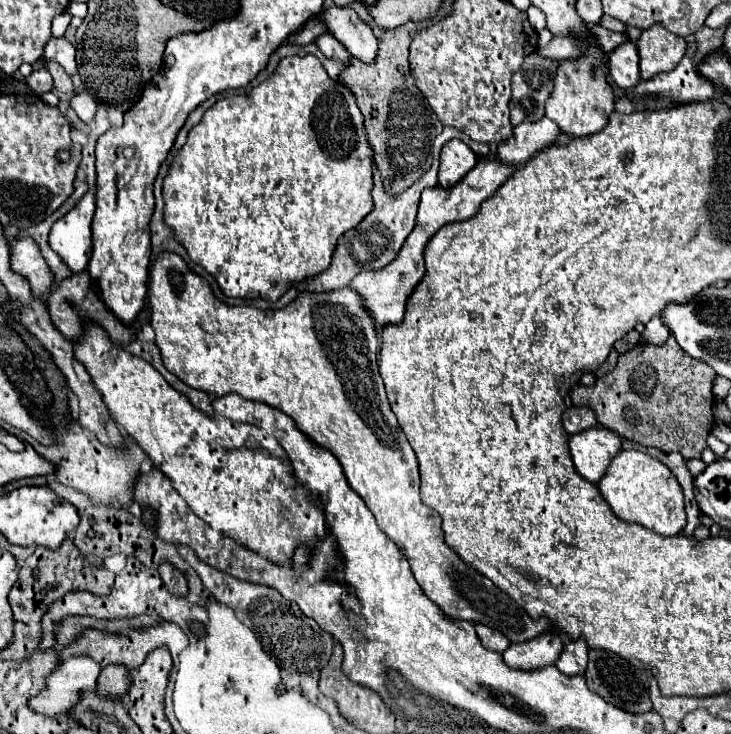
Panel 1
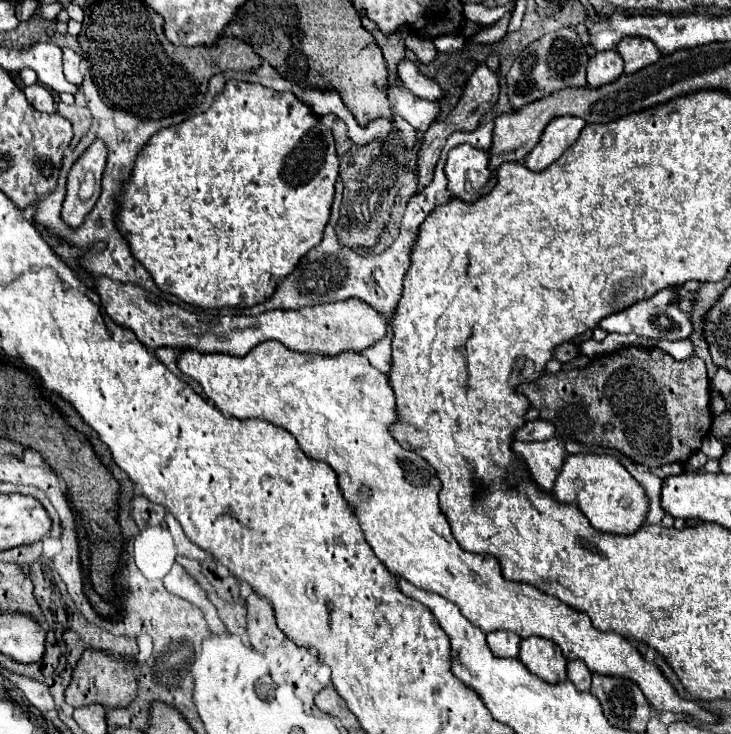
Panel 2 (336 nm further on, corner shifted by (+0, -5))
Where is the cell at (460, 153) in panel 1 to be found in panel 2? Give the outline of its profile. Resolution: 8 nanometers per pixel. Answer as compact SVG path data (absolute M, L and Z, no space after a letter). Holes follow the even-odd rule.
M468 144L456 146L446 160L448 192L462 200L476 200L494 184L494 172L488 170L488 152Z

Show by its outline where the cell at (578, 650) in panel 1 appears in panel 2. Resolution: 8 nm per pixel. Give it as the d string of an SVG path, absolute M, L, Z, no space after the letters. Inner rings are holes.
M570 660L568 662L568 680L582 692L590 690L590 678L592 672L586 668L586 664L582 660Z

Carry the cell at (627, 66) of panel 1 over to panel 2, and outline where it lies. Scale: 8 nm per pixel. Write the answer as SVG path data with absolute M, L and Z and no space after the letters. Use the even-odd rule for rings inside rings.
M616 50L596 52L586 68L586 80L590 88L598 88L618 80L624 72L624 62Z

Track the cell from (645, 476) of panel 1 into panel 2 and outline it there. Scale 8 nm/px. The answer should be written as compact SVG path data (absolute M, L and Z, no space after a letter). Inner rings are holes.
M570 454L552 492L560 502L576 504L600 532L632 536L644 526L648 516L650 500L644 486L610 454Z

